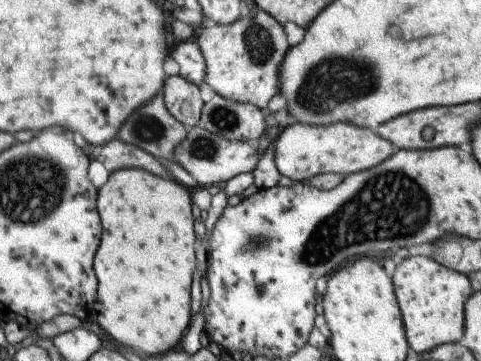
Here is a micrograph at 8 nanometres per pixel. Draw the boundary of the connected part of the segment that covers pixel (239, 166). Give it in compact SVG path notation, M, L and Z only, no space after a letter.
M203 125L188 130L186 138L176 147L174 157L176 163L185 169L195 179L195 184L201 188L210 185L221 187L239 173L252 172L259 157L257 157L255 142L229 141L219 134L214 134Z

